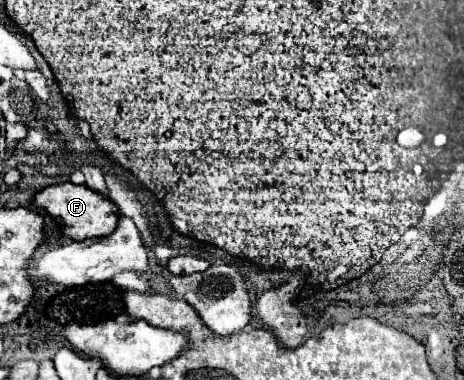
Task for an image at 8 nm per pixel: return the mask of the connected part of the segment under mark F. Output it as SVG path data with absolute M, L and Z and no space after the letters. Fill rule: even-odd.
M74 183L50 185L32 195L32 205L46 211L46 215L58 219L62 223L64 237L72 241L82 241L88 237L106 237L116 229L118 223L118 207L112 201L88 189L86 185L74 185Z

